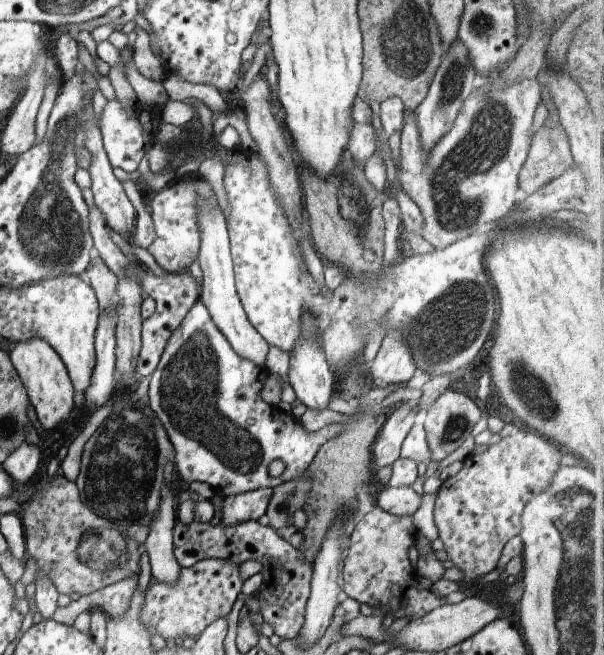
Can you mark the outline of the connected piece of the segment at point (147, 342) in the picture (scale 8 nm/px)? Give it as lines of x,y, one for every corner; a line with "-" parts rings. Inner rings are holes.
126,257
118,258
118,264
112,264
111,271
117,278
128,276
132,280
138,280
142,290
156,302
154,314
142,323
142,348
140,349
138,364
136,364
138,378
150,376
160,362
162,352
164,352
170,335
180,322
184,320
190,307
198,300
200,295
198,293
198,283
190,271
178,272
178,274
164,273
163,276
157,277
151,270
148,270
143,265
135,264
132,260
127,260

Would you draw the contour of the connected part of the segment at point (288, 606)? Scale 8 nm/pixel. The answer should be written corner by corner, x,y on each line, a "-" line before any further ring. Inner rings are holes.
179,520
173,530
173,553
181,567
191,567
197,562
208,558
218,558
241,564
247,560
257,560
262,564
263,584
260,586
262,594
259,596
260,612
263,619
272,626
274,633
282,639
295,638
304,626
305,606
310,594
311,576
313,575
313,563
306,562
302,552
292,544
288,543
270,525
262,525
259,521
250,520
234,524
234,526
223,526
221,523
212,525
211,522
198,522
183,524

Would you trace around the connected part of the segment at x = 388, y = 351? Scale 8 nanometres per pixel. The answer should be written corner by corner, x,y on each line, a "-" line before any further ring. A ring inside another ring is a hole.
390,330
371,364
370,376
375,383
373,386
404,384
416,373
416,362
404,332

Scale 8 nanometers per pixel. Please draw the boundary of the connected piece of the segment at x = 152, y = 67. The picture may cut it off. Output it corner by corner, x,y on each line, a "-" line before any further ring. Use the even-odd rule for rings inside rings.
136,27
137,38
134,44
134,64
140,73
148,79
156,82
167,81
166,73
162,68
160,60
153,55
149,46
150,37
148,33
141,27

